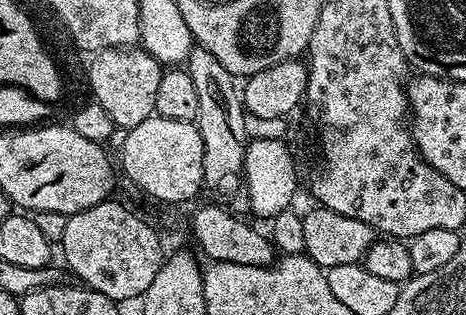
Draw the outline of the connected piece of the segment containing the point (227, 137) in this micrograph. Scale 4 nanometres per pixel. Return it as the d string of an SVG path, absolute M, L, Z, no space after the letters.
M193 47L186 62L190 79L194 79L194 88L198 90L198 115L194 124L200 129L204 154L202 171L203 188L209 189L216 197L236 197L242 193L244 176L244 156L248 146L248 122L244 112L244 102L237 78L232 76L210 51Z

